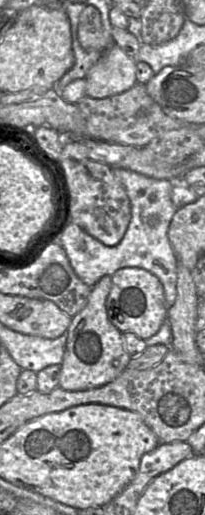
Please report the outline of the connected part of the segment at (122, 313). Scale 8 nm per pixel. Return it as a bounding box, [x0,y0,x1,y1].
[106,268,168,340]

